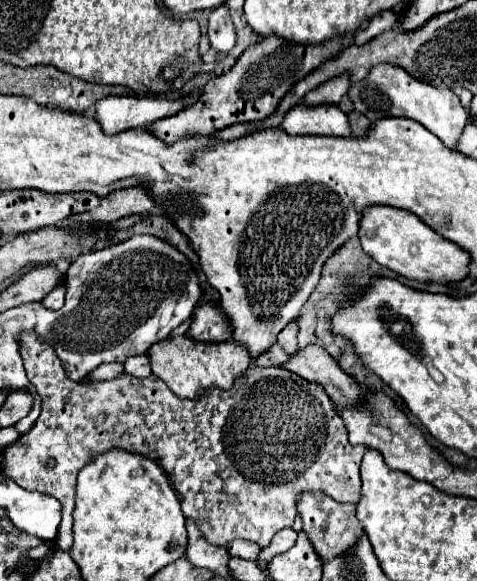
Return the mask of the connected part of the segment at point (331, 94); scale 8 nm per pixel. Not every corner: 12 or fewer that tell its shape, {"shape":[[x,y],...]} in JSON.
{"shape":[[336,77],[306,93],[308,107],[336,105],[350,89],[348,77]]}

